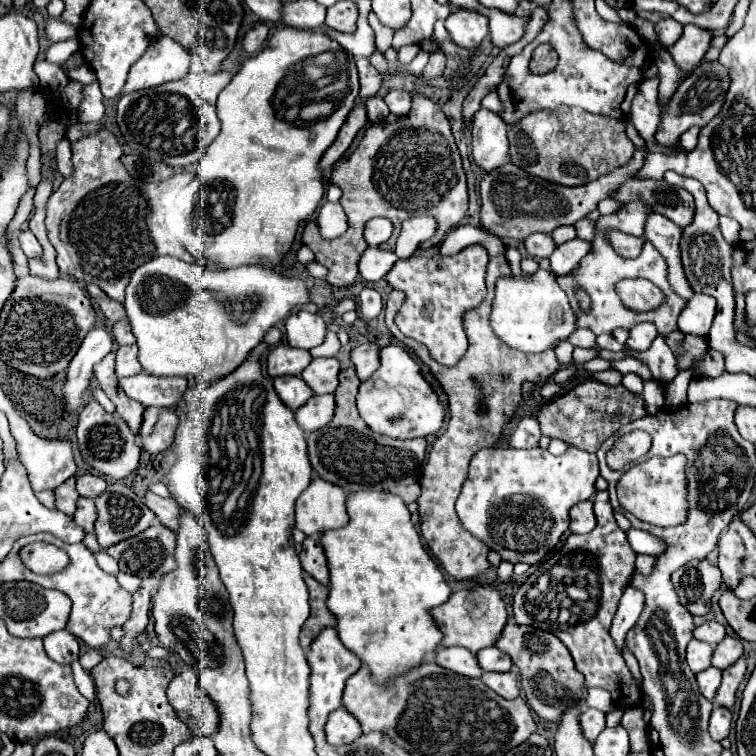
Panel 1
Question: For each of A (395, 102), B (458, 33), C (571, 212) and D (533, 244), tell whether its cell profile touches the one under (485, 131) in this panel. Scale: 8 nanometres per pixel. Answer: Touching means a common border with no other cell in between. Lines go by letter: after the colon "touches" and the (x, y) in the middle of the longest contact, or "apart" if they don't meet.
A: apart
B: apart
C: touches (497, 167)
D: apart

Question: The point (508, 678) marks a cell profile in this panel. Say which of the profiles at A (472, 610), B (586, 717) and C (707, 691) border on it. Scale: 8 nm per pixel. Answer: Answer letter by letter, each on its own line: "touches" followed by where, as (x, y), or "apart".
A: apart
B: apart
C: apart

